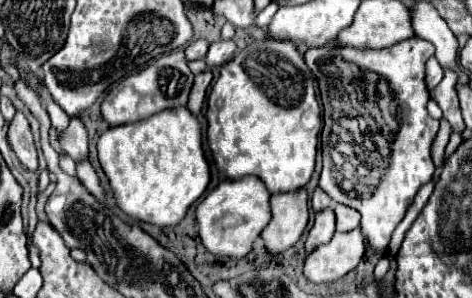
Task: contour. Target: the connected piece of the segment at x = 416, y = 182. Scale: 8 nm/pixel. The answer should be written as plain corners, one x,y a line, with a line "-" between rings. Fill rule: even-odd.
410,37
404,39
402,43
396,43
394,47
386,47
386,49
356,49
356,47
338,47
338,49
329,49
328,47
311,48
306,51
306,61
308,65
314,65
314,69
318,67
318,62
324,57
331,54
342,57
348,63
358,65
360,69
368,69
374,71
378,75
382,75
388,85
392,87
392,91
396,93
396,103
398,103
398,117
400,117
400,129
394,137
391,153
389,156
390,165
388,171
384,173
384,177
380,179
376,191
372,193
372,197
364,199
356,193
356,197
352,195
352,187
342,187
336,183
334,177
334,163
330,159
330,155
326,155
324,159
324,169
320,175
320,187
336,201
336,203
344,203
348,207
354,207
360,211
362,215
362,233
366,235
368,243
372,245
372,249
376,251
384,251
390,243
390,235
396,229
396,225
404,219
406,209
410,207
414,195
418,193
418,189
428,183
434,175
434,163
430,157
430,145
438,133
438,121
432,119
426,111
426,103
428,103
428,87
426,87
426,61
434,55
434,45
420,39
420,37

